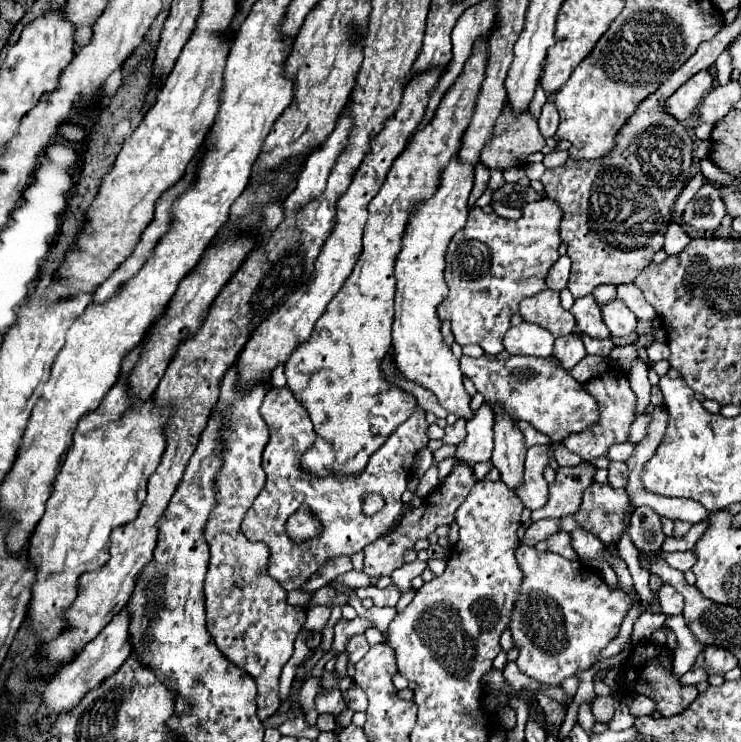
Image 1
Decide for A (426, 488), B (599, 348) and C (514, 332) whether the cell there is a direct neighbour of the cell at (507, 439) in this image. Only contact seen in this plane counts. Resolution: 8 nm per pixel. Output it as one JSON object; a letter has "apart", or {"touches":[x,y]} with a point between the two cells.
{"A":"apart","B":"apart","C":"apart"}

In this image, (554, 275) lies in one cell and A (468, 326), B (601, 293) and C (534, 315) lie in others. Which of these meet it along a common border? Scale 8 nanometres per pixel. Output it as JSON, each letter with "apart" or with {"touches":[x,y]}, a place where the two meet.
{"A":{"touches":[548,272]},"B":"apart","C":{"touches":[553,289]}}

